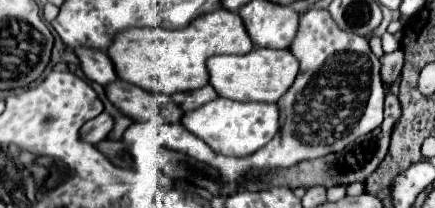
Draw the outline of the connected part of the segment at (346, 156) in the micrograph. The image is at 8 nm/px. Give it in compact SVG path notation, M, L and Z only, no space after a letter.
M388 92L386 94L386 102L384 102L384 122L380 128L376 128L374 132L358 138L354 144L346 146L346 150L336 152L336 154L328 154L324 158L314 158L314 160L306 160L306 162L298 162L290 168L278 168L278 170L248 170L244 174L244 178L240 180L240 190L250 190L250 192L258 192L258 190L266 190L266 188L274 188L274 186L288 186L288 188L312 188L312 186L344 186L344 184L352 184L352 182L364 182L384 160L386 152L388 152L388 142L390 142L390 132L392 126L396 124L396 120L400 118L400 102L396 98L396 94Z

